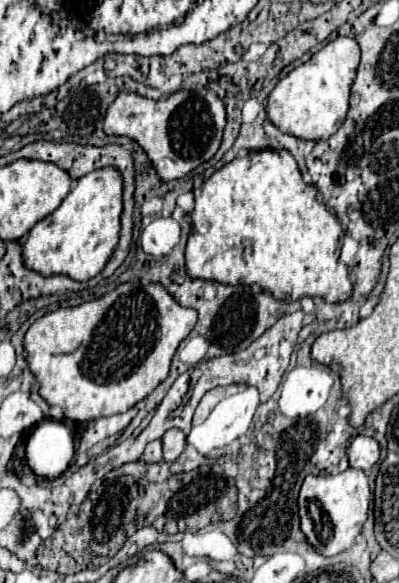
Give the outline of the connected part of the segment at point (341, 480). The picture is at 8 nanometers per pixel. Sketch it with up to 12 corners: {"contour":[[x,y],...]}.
{"contour":[[362,470],[306,476],[300,530],[336,556],[366,522]]}

